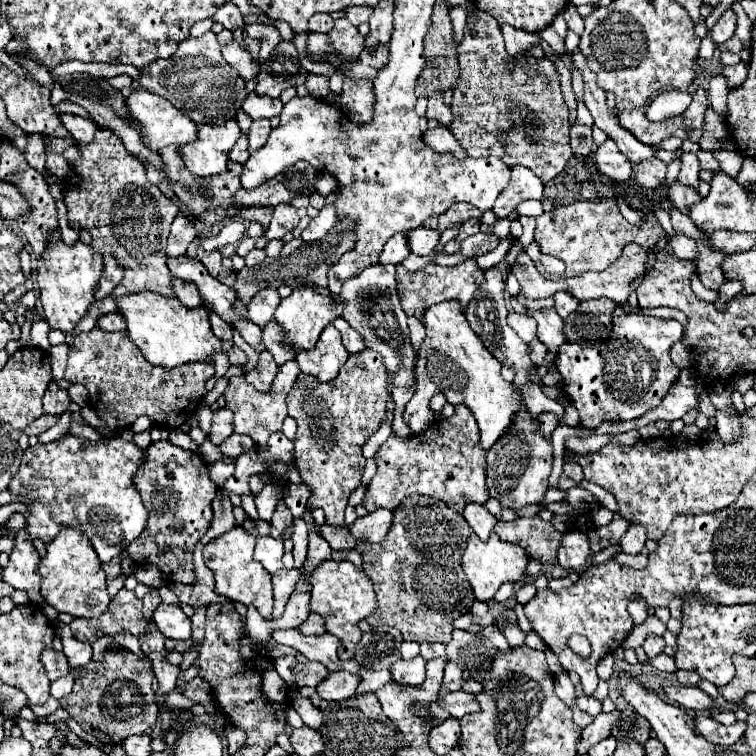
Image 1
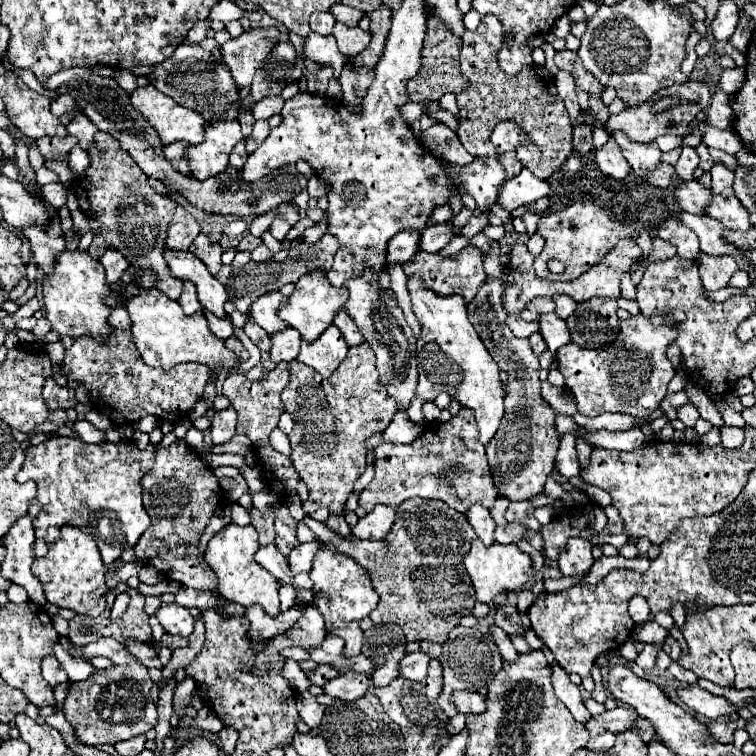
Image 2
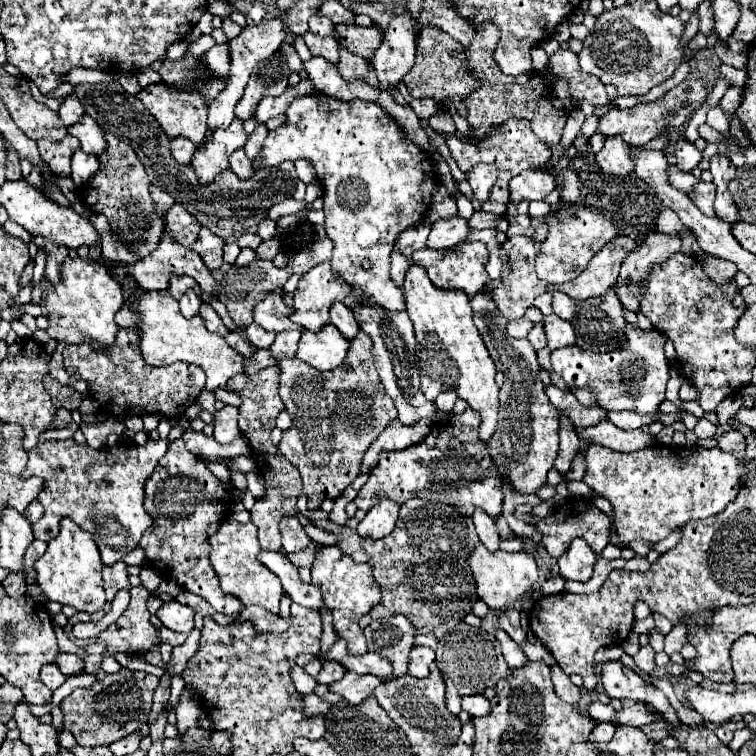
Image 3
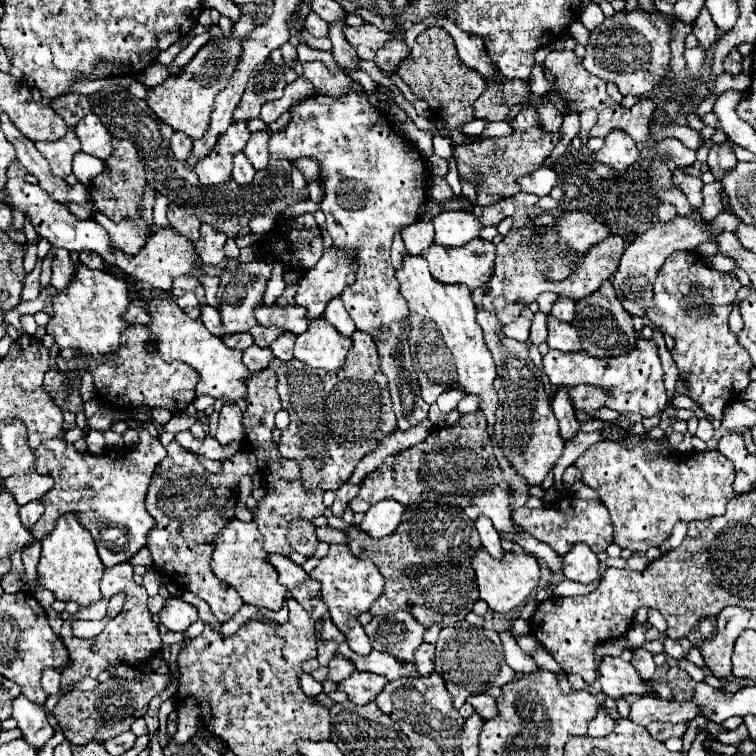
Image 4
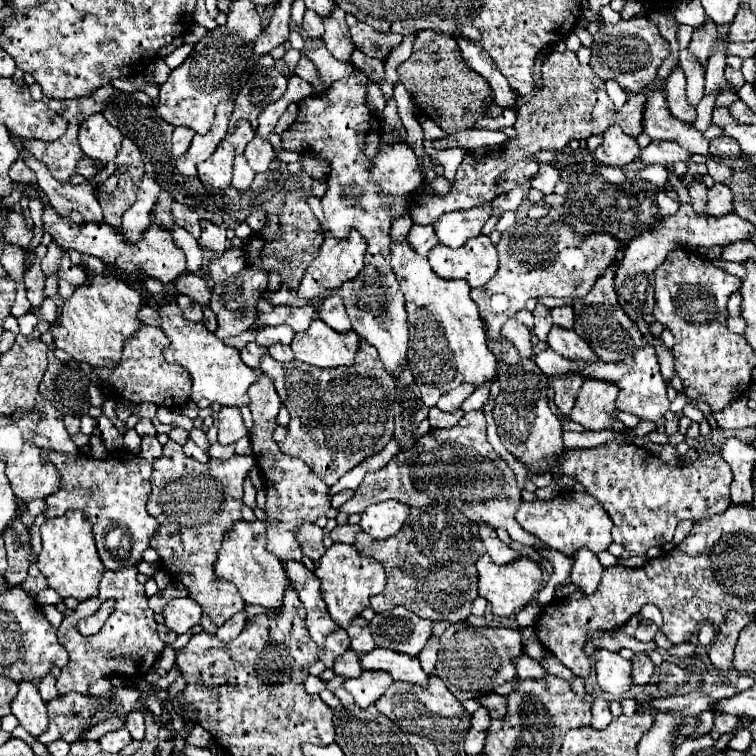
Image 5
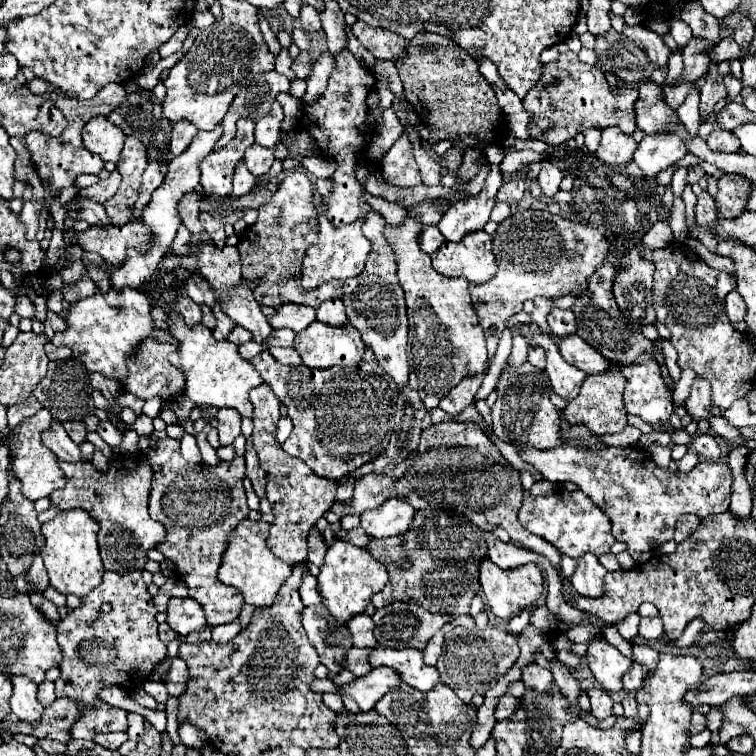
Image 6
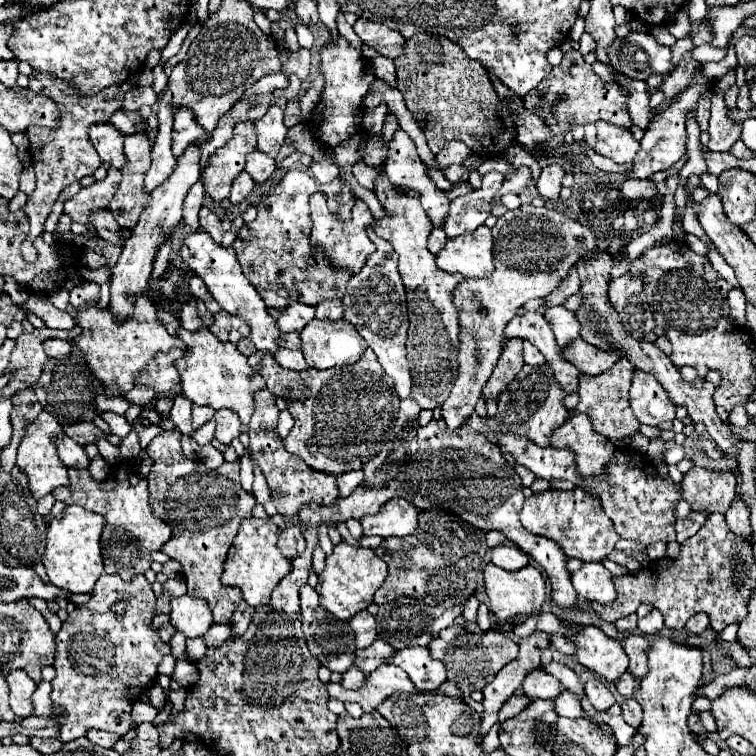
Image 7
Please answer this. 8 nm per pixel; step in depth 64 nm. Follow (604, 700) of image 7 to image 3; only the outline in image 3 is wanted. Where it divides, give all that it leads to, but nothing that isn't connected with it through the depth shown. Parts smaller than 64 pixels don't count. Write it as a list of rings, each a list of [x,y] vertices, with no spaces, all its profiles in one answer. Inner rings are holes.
[[[602,720],[602,722],[598,722],[598,724],[592,728],[590,740],[592,740],[592,742],[604,742],[604,740],[610,740],[610,738],[614,736],[614,730],[616,730],[616,726],[614,726],[612,722]]]

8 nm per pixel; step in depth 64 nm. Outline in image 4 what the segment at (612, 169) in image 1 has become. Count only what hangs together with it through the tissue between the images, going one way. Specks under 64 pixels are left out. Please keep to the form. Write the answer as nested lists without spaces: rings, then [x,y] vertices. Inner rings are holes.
[[[612,130],[604,140],[604,146],[596,152],[598,162],[608,164],[618,172],[624,172],[636,162],[638,148],[628,134],[624,134],[622,130]]]

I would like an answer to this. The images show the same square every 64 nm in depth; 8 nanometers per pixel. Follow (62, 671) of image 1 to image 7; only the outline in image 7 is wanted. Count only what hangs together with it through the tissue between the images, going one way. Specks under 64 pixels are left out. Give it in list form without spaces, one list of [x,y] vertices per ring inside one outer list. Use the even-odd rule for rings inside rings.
[[[40,682],[36,692],[32,694],[32,714],[34,716],[48,716],[48,712],[52,712],[52,704],[50,704],[50,682]]]

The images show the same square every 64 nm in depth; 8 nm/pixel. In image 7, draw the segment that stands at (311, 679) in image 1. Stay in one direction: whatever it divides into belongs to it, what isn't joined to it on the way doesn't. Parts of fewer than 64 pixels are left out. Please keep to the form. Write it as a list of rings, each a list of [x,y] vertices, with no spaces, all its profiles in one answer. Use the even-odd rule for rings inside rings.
[[[376,638],[372,646],[362,648],[362,650],[356,650],[356,662],[354,662],[354,664],[356,664],[362,672],[370,674],[370,672],[374,672],[378,666],[386,664],[386,662],[392,658],[394,652],[396,652],[396,650],[392,650],[388,642],[384,642],[382,638]]]

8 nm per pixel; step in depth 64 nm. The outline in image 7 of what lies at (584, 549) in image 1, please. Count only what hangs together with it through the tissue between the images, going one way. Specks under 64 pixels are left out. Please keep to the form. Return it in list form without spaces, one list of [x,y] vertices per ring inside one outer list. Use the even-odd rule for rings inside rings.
[[[584,564],[578,572],[572,574],[572,584],[576,592],[588,602],[612,604],[616,600],[616,588],[612,574],[600,564]]]

